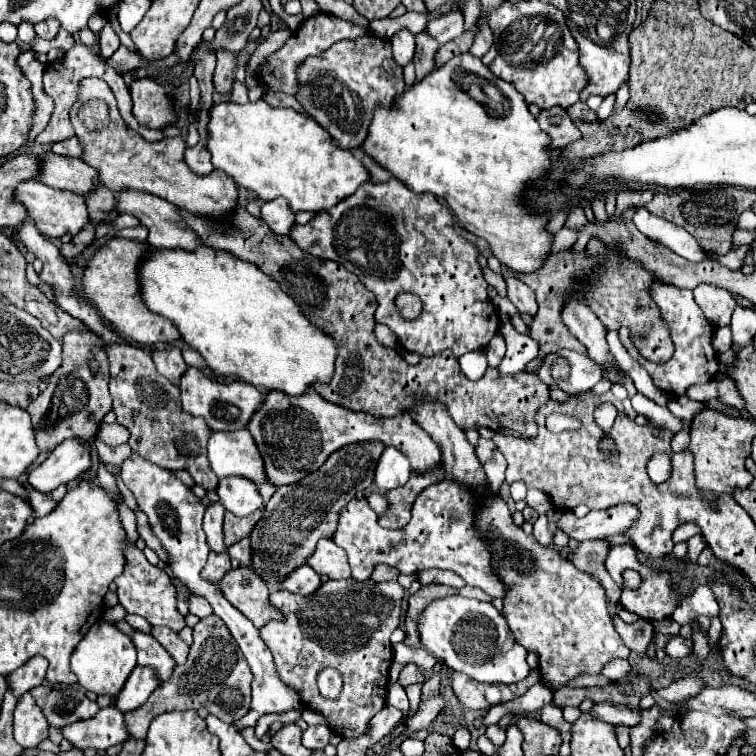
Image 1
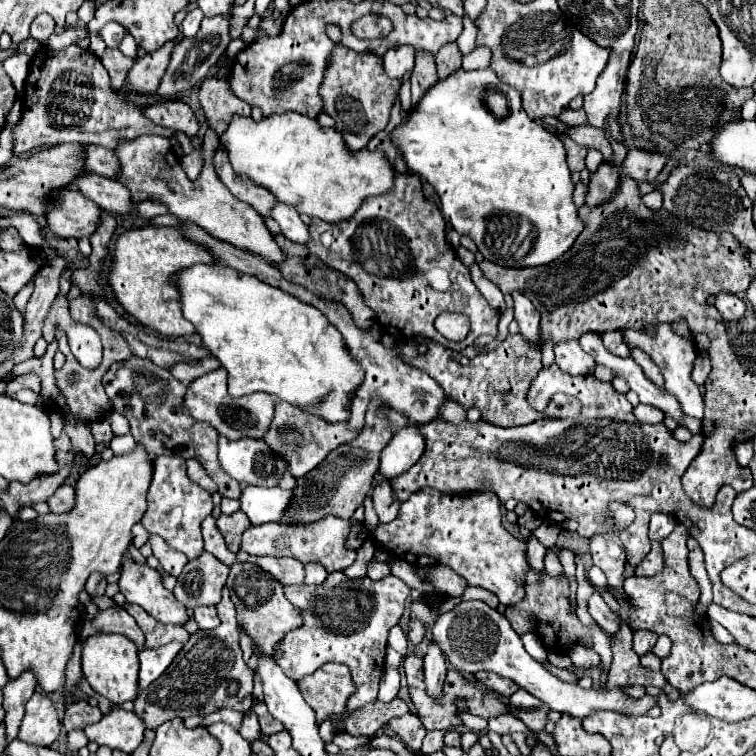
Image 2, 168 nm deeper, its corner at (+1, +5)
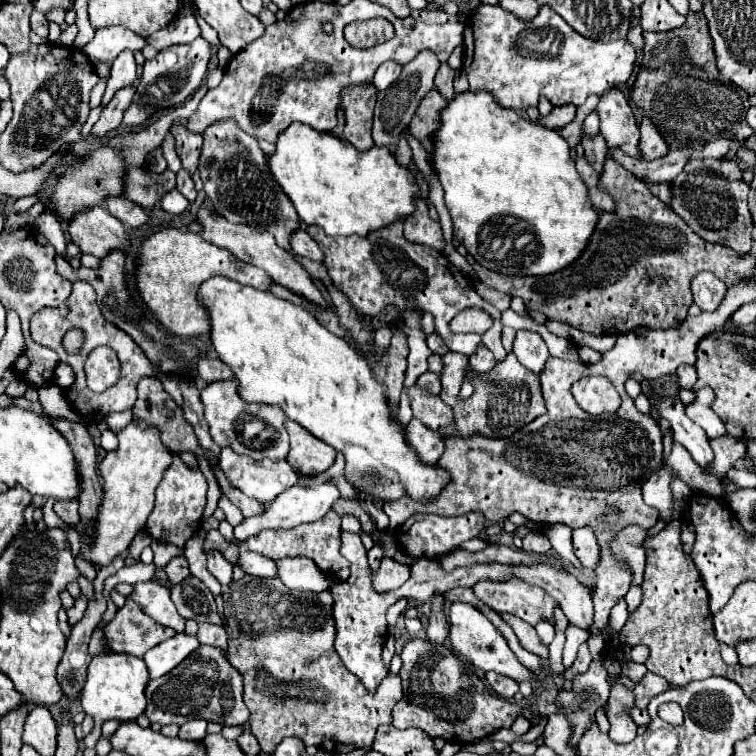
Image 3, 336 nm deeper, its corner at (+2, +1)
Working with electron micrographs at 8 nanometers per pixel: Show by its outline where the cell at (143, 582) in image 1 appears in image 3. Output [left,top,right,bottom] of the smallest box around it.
[127,581,185,633]

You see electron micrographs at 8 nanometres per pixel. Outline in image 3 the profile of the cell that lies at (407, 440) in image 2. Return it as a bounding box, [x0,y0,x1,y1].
[405,419,443,465]

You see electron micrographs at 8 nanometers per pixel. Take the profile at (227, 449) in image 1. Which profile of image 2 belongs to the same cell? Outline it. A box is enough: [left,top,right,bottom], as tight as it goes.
[218,437,288,487]

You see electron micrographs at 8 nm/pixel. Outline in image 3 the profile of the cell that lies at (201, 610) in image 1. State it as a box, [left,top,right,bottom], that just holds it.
[197,623,227,649]

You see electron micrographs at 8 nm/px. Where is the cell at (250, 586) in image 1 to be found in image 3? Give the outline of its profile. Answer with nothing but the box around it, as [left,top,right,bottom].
[223,575,401,753]

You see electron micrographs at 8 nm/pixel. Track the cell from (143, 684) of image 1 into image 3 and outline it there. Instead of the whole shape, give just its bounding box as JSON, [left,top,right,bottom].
[143,633,199,679]

